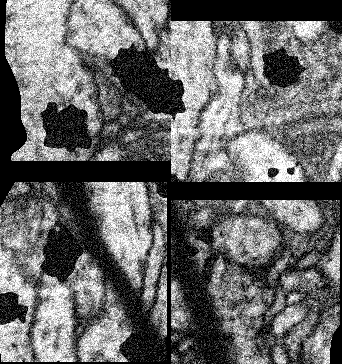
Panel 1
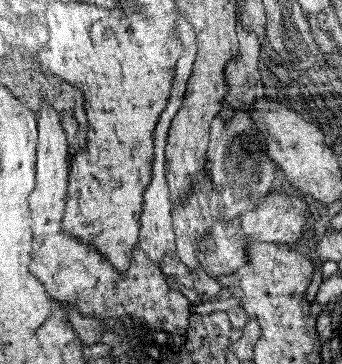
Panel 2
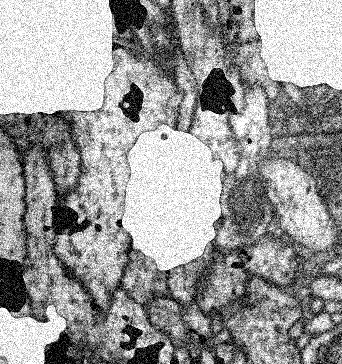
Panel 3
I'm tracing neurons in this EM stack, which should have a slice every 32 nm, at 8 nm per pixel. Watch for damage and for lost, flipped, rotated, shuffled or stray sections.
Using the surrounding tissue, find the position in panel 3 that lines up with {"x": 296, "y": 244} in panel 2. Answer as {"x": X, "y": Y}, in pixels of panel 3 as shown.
{"x": 284, "y": 283}

